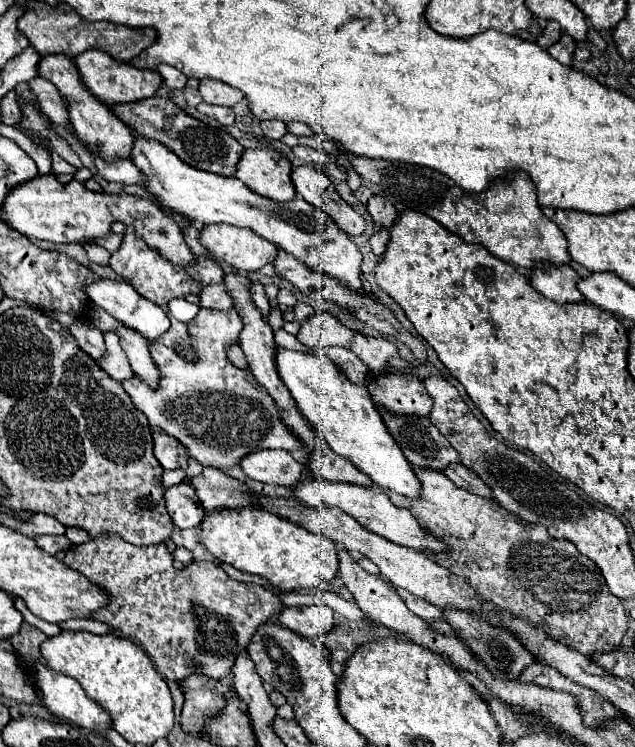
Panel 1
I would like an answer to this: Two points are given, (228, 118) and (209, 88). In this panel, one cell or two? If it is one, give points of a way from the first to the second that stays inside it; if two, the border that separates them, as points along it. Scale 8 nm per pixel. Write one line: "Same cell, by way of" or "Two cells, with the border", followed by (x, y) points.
Two cells, with the border (203, 100), (206, 103), (212, 105), (221, 105), (224, 107), (232, 108)

